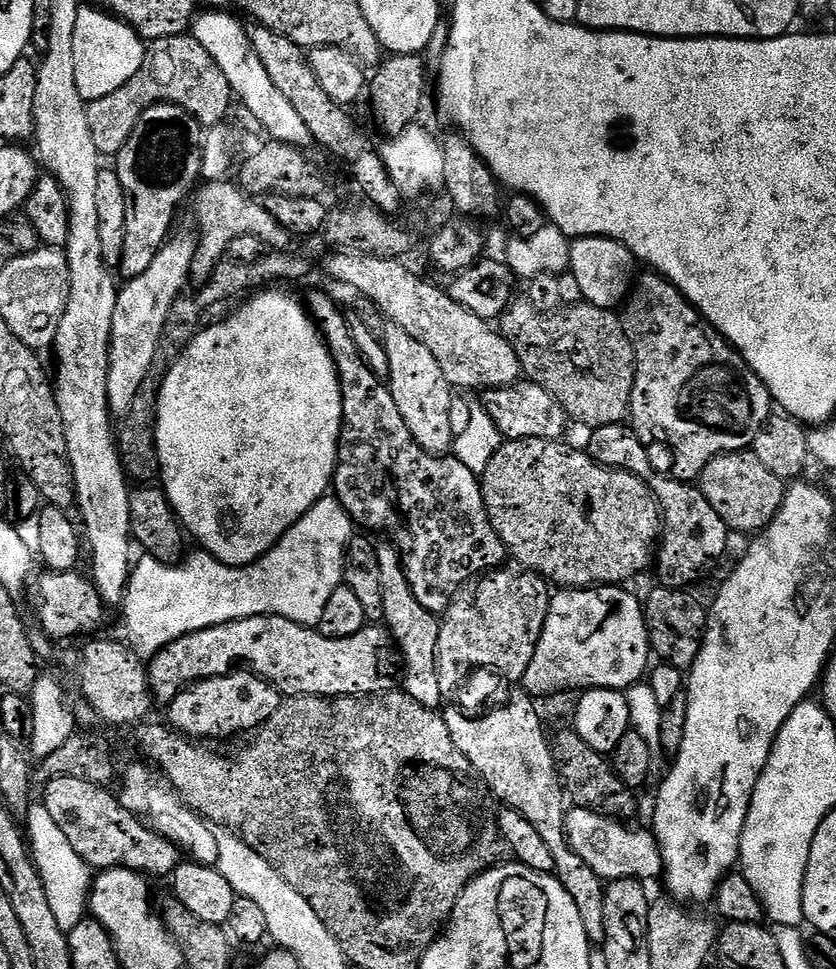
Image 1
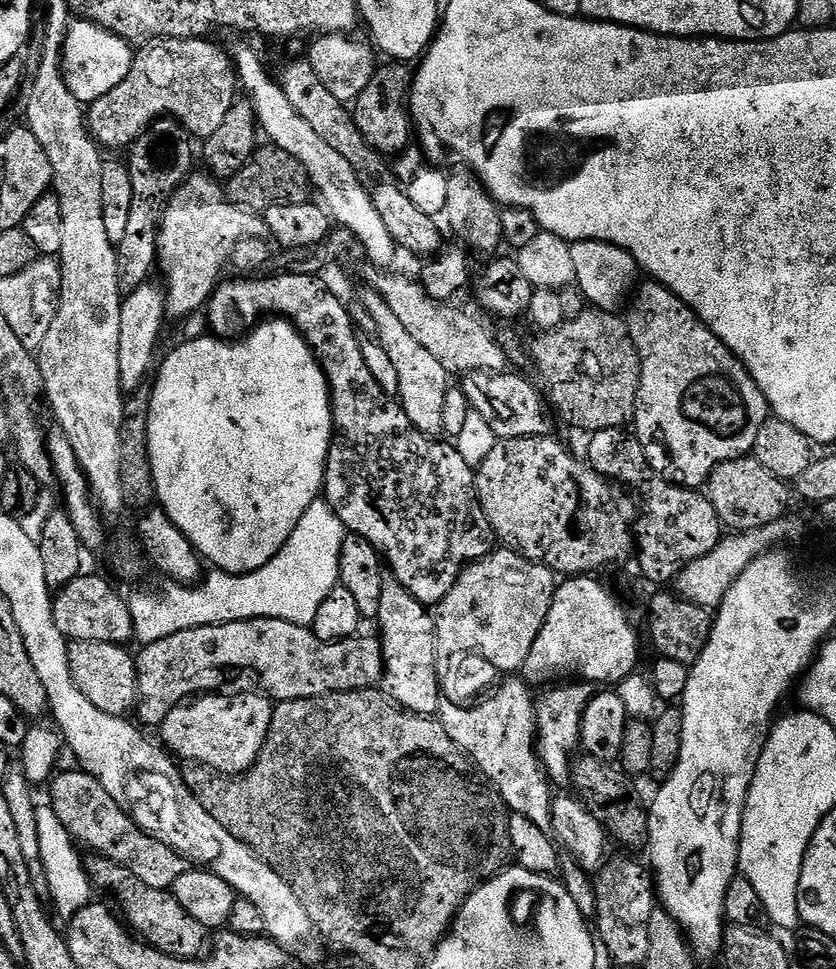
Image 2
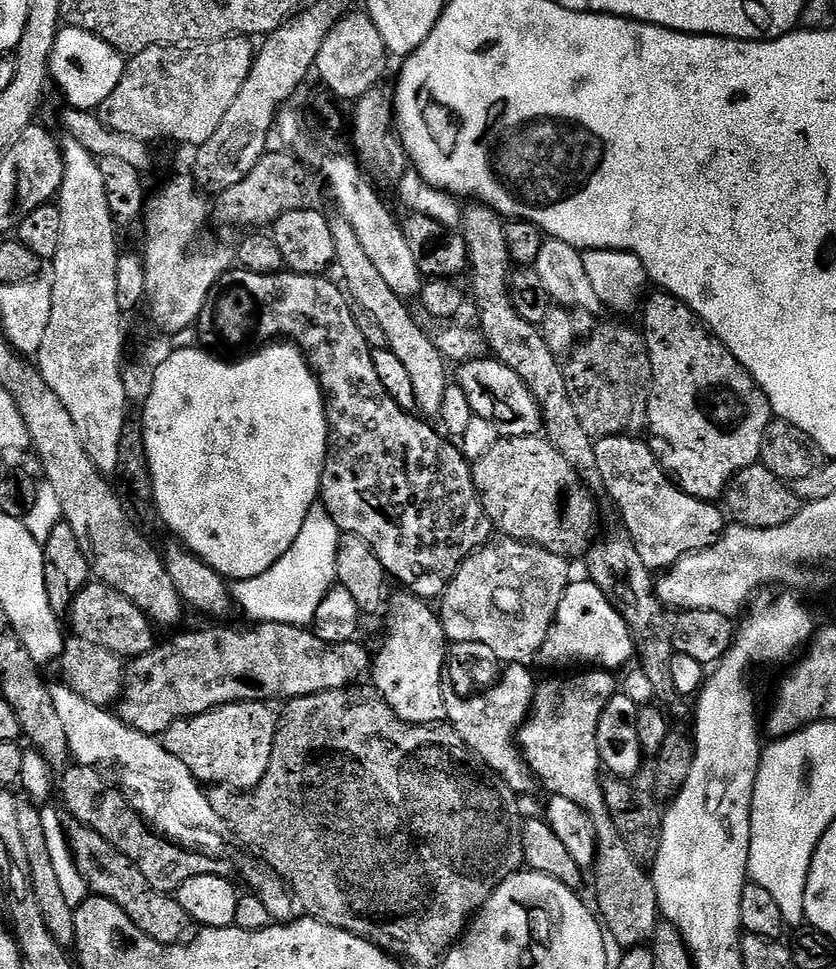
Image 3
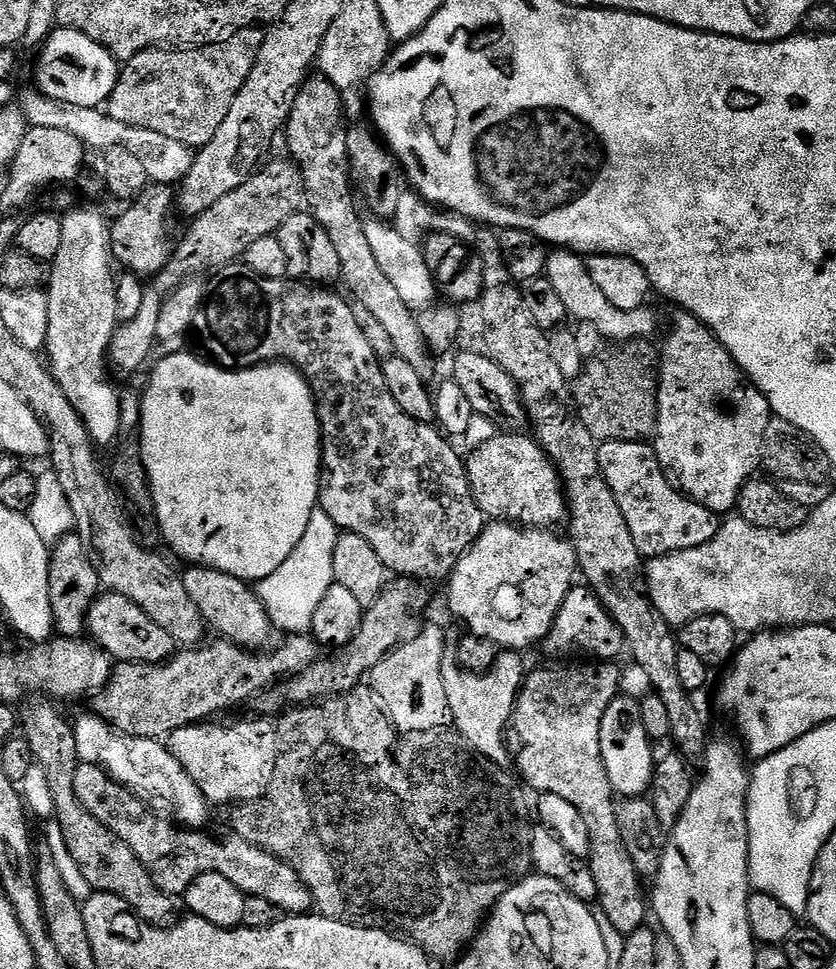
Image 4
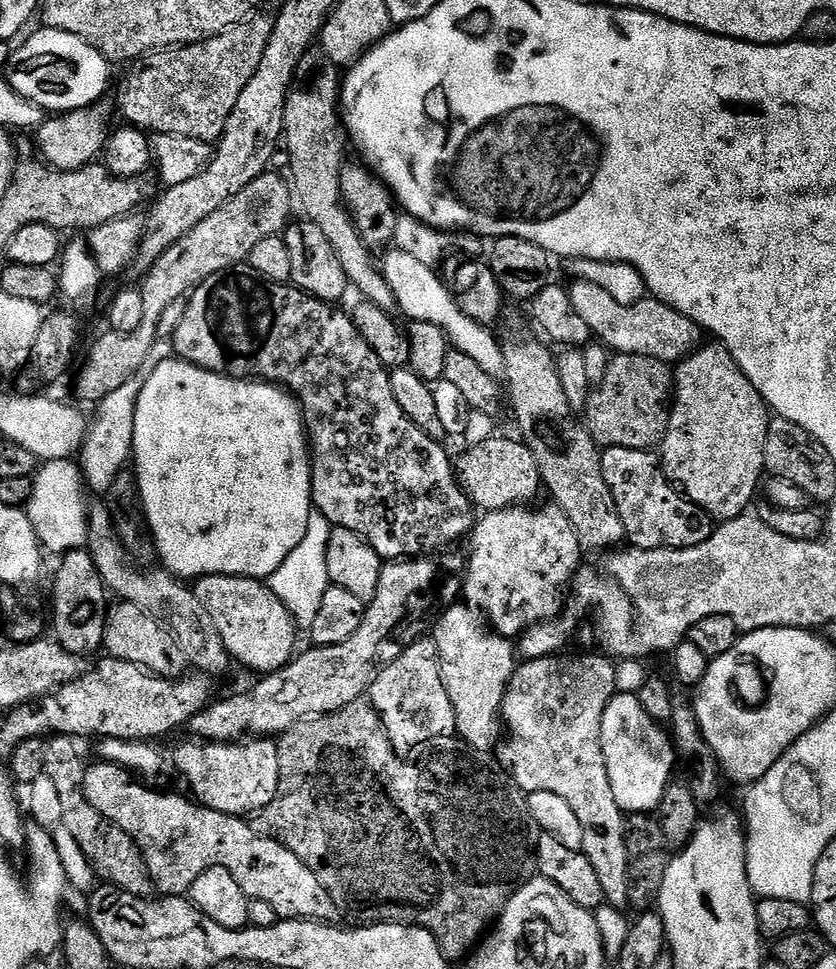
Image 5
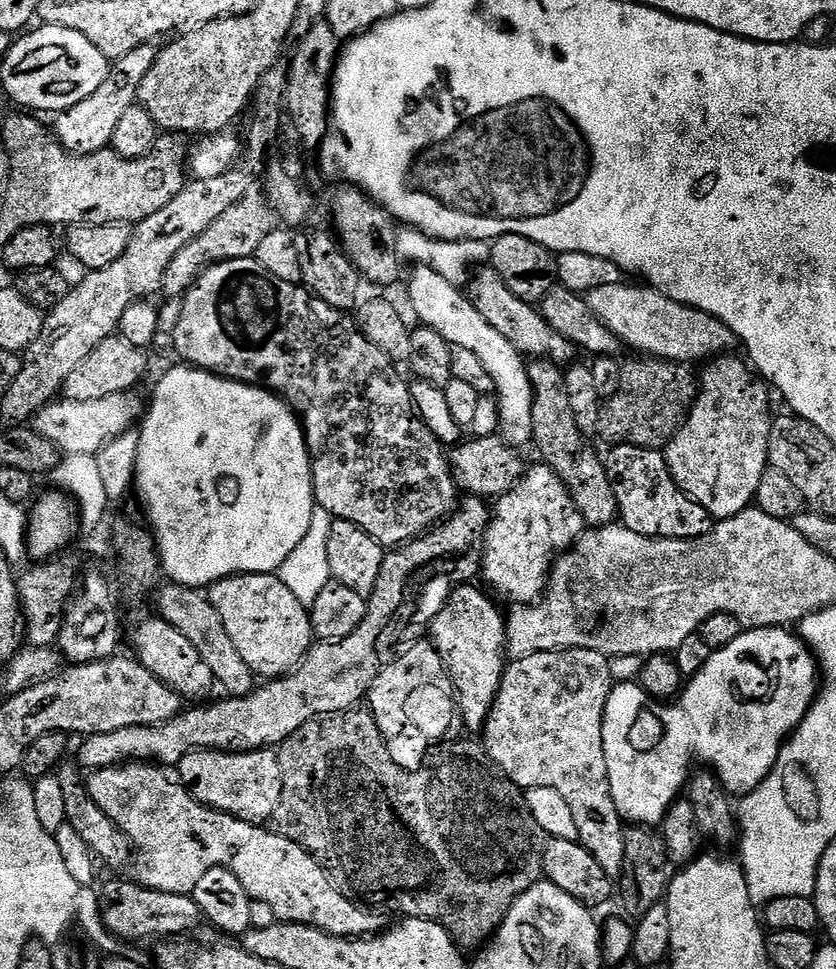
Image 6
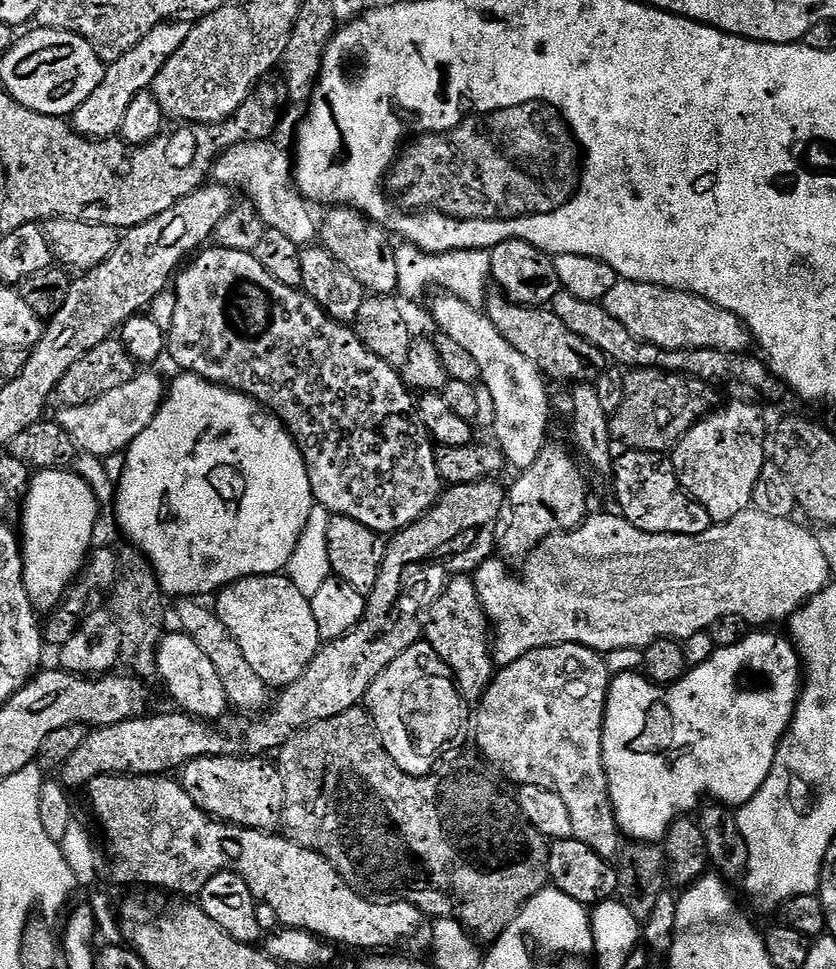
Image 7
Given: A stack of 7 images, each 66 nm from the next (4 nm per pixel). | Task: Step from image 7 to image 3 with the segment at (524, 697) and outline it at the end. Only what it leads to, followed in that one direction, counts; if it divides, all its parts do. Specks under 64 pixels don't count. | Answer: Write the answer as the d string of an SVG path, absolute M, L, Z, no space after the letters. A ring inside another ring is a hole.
M576 670L573 676L560 676L564 674L556 674L553 680L541 679L536 686L536 693L532 699L532 709L528 712L528 718L524 721L524 725L520 727L518 733L518 747L523 755L524 762L528 769L532 771L533 776L536 777L539 787L545 788L545 793L561 796L562 798L570 798L570 802L578 802L578 806L582 806L582 810L586 810L586 814L592 819L592 825L596 831L596 838L598 841L598 851L596 853L596 862L594 865L594 873L596 872L596 904L598 909L599 919L602 921L602 927L605 932L614 934L614 942L620 944L621 949L627 950L630 948L638 948L647 945L651 941L653 934L656 932L658 923L658 913L660 907L658 906L658 898L656 897L656 887L652 881L649 869L638 863L634 858L634 854L630 854L630 849L627 848L626 842L622 838L622 834L618 834L618 830L614 830L614 822L610 818L610 812L606 806L604 798L604 785L602 783L602 765L600 762L600 751L598 750L598 722L602 718L602 710L606 710L606 706L618 695L618 680L612 676L613 673L608 670Z

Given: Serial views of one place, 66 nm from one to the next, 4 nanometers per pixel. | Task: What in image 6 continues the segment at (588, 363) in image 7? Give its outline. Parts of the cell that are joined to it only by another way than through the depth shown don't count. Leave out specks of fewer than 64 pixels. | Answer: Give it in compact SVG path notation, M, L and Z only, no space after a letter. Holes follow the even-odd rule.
M490 266L475 269L468 281L466 295L474 310L478 310L478 314L482 314L482 318L486 318L486 322L490 322L490 326L494 326L494 330L498 330L498 334L502 334L502 338L506 338L506 342L510 342L510 346L514 346L521 356L549 360L561 366L571 365L577 359L578 350L566 338L562 338L562 334L558 334L558 330L554 330L546 318L542 318L539 307L510 294L506 282L502 282L500 275Z

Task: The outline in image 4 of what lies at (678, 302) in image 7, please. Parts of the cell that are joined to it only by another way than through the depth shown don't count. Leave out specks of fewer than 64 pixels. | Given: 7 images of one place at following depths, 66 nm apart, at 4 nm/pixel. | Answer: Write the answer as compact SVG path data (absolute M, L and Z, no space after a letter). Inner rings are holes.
M556 250L548 257L546 279L550 286L562 298L566 305L569 317L576 322L591 322L599 333L608 342L640 342L643 336L652 336L656 332L656 316L651 312L651 307L645 306L638 310L618 310L607 300L606 294L594 286L594 278L590 278L588 265L577 253L571 250Z

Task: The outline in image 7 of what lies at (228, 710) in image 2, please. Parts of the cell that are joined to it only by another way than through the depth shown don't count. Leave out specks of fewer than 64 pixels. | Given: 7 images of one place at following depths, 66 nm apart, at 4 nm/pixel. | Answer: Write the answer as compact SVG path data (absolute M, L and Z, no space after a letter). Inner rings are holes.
M203 756L185 764L178 776L180 785L206 815L238 828L272 830L280 824L284 809L282 774L268 758L254 756Z

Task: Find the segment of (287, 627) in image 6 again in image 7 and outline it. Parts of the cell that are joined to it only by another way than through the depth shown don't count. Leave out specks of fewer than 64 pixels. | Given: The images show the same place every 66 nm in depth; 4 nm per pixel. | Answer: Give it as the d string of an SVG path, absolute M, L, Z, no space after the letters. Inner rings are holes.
M287 575L247 576L227 588L221 588L215 593L214 600L216 617L224 623L226 630L230 630L230 634L234 634L238 646L242 646L242 655L246 657L246 662L250 662L250 670L254 670L254 674L258 674L258 678L262 678L262 682L268 685L269 689L279 690L298 682L306 666L310 666L310 662L322 647L318 625L314 623L311 599L302 594L302 590L298 590L298 586L294 586L294 582L290 582Z

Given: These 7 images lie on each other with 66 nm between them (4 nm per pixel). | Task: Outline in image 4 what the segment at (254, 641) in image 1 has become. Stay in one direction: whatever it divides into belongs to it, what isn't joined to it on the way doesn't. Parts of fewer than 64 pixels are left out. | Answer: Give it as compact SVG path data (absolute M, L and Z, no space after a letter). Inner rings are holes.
M288 634L283 639L280 645L277 643L271 650L249 650L239 648L230 640L216 638L213 644L208 642L203 646L192 646L187 650L177 651L162 664L117 663L112 678L108 681L108 687L102 692L97 692L94 697L95 715L107 720L117 732L154 740L166 738L171 732L187 724L211 721L219 717L216 715L226 711L227 708L236 708L247 700L255 701L281 680L286 680L289 676L297 676L317 660L318 645L311 635Z

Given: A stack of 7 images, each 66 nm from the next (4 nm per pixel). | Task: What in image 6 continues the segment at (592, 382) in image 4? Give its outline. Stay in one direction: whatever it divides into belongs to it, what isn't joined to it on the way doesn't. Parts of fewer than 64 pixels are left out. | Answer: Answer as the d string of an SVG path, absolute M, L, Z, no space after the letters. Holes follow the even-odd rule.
M636 358L626 363L620 370L619 395L607 401L600 410L599 439L609 440L609 445L629 444L639 448L663 449L672 435L678 431L684 422L692 404L696 401L698 380L687 363L670 360L657 360L655 358Z

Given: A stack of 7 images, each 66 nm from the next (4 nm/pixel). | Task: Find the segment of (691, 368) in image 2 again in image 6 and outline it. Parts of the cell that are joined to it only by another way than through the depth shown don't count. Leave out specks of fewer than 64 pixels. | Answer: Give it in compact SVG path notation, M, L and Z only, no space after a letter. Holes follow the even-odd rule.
M721 354L703 365L696 401L663 449L676 485L716 522L748 509L756 499L762 474L770 466L768 443L774 411L768 405L769 385L758 382L753 369L732 355L736 354Z

